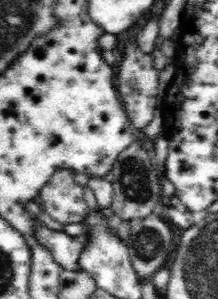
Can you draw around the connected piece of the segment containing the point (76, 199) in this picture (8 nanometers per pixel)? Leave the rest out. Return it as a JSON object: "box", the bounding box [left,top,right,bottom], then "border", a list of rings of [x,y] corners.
{"box":[38,169,89,224],"border":[[[59,169],[39,189],[38,201],[52,219],[62,224],[80,222],[89,210],[83,198],[83,187],[73,178],[71,170]]]}

